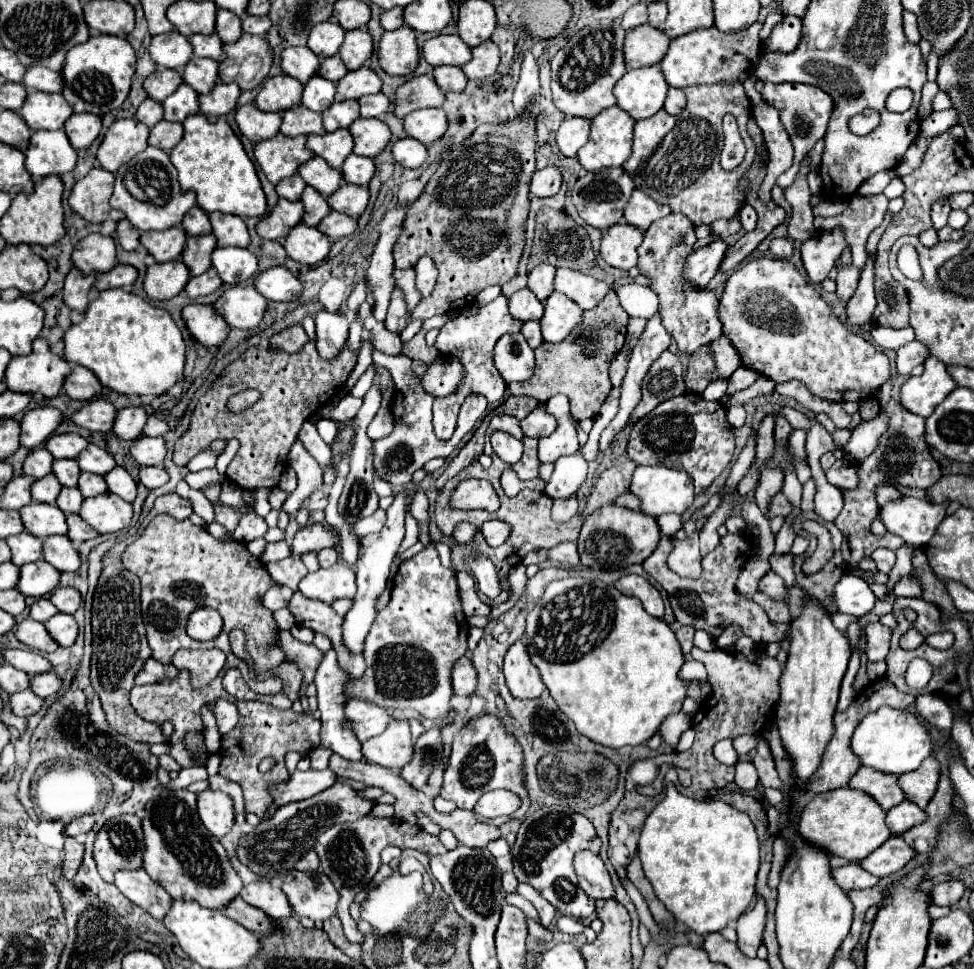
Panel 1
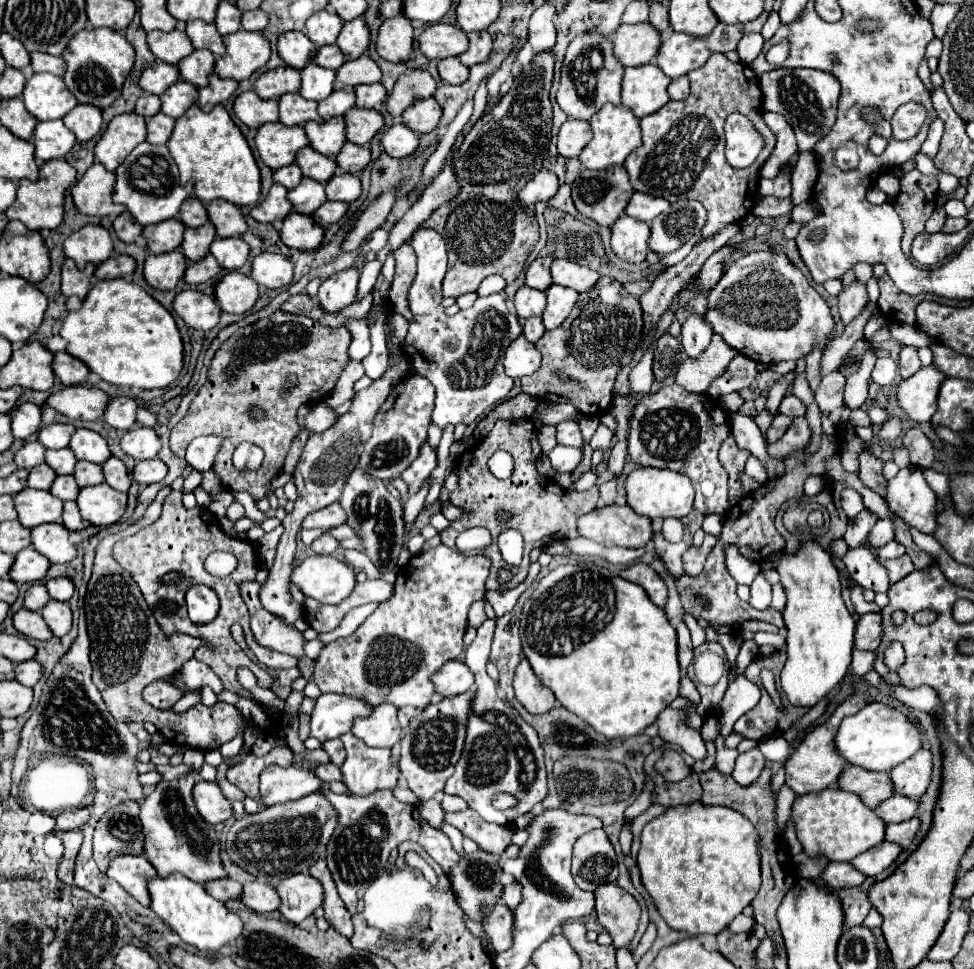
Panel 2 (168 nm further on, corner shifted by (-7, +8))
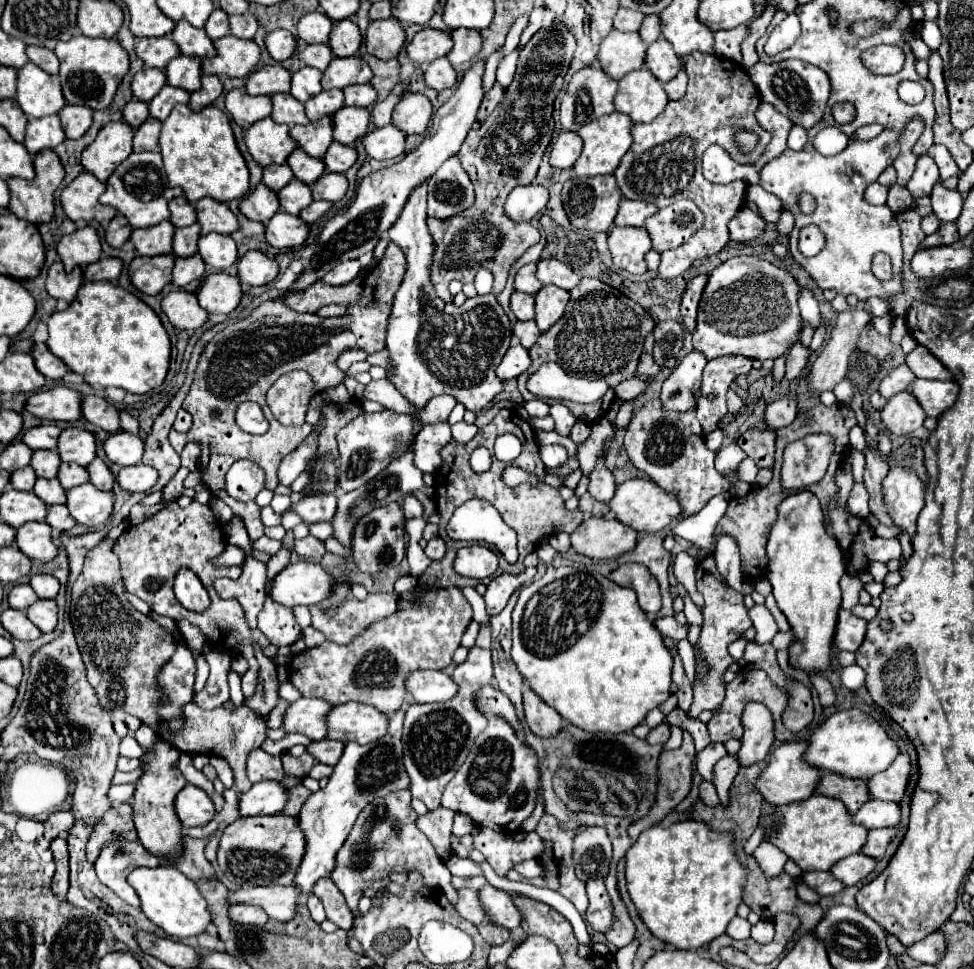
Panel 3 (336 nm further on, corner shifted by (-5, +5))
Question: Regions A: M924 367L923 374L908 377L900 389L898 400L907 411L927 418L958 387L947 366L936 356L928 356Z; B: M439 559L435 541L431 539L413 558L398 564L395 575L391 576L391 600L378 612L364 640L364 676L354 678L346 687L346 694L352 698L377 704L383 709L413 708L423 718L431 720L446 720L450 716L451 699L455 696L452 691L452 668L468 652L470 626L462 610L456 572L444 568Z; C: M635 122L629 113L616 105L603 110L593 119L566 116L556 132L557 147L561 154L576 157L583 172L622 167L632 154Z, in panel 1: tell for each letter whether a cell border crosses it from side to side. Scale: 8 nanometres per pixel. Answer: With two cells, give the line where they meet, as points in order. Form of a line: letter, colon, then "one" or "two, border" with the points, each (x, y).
A: one
B: one
C: two, border (591, 119), (589, 122), (588, 139), (578, 150), (576, 156)

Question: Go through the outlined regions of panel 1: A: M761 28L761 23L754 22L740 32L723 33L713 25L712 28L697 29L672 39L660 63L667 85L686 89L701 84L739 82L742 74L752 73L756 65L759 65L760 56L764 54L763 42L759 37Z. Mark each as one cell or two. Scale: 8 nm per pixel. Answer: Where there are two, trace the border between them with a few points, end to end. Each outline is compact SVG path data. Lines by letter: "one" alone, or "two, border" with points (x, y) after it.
A: one

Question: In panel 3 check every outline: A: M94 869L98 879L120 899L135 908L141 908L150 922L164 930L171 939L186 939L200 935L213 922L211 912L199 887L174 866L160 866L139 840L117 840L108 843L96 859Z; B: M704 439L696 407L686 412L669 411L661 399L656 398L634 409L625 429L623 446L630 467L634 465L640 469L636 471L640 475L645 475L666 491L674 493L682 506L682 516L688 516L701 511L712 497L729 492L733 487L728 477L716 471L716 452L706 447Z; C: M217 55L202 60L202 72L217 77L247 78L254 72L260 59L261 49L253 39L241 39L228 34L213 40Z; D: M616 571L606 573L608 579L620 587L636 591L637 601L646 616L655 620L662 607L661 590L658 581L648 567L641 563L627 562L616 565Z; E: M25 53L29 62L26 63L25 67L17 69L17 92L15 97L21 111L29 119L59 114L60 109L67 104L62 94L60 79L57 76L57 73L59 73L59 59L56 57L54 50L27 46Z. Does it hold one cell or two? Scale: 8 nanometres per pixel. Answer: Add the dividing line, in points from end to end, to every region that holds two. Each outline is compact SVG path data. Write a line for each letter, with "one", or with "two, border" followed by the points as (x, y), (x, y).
A: two, border (159, 866), (138, 866), (126, 877), (127, 882), (139, 898), (141, 907)
B: one
C: one
D: one
E: two, border (29, 62), (31, 61), (42, 70), (56, 75)

